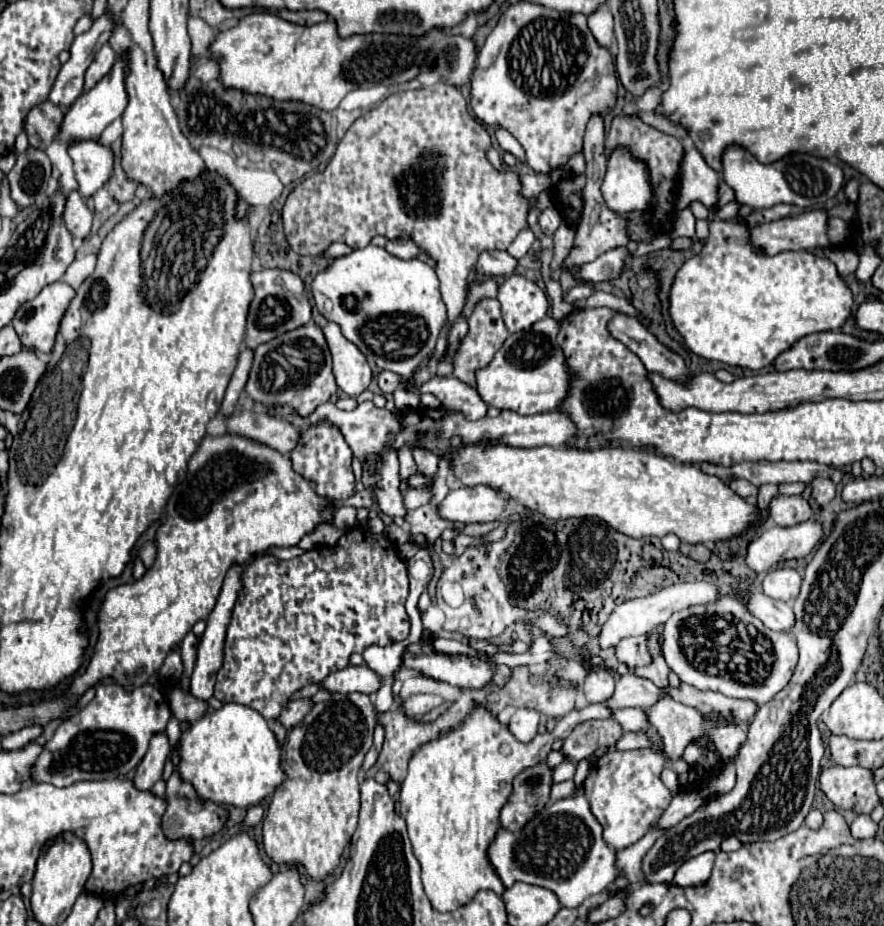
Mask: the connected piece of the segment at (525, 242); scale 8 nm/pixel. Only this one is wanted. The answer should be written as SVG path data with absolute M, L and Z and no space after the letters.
M526 228L526 230L522 230L518 236L516 236L516 240L510 244L510 248L508 248L508 252L510 254L514 254L514 258L522 258L528 250L530 250L530 246L532 246L532 242L536 240L536 236L534 236L534 232L530 230L530 228Z

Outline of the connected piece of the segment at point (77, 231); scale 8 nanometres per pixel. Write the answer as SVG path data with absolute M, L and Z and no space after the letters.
M78 190L66 194L66 208L64 208L64 222L66 228L74 238L84 238L92 226L92 212L86 206L86 200Z

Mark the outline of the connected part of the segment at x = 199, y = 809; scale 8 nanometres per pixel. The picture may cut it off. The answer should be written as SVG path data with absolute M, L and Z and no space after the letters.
M178 744L174 746L174 752L172 752L172 764L174 764L174 772L172 772L172 776L170 776L168 782L166 782L168 808L166 808L166 814L164 814L164 818L162 818L164 834L166 834L170 840L178 840L178 838L202 840L202 838L210 838L210 836L218 834L218 832L224 828L224 824L226 824L228 812L226 812L224 808L220 808L216 802L200 800L200 798L192 792L192 786L188 786L190 792L186 792L186 790L182 790L182 786L178 786L178 784L184 784L184 780L182 780L180 774L176 772L176 768L178 768Z

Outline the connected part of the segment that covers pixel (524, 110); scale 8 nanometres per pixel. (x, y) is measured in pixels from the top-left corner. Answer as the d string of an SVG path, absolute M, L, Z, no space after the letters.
M516 2L502 12L498 24L490 32L478 54L478 68L472 78L472 110L478 116L478 120L482 120L486 126L504 126L526 150L526 164L534 172L550 174L554 168L564 166L570 160L570 156L582 150L584 128L590 114L608 114L616 102L616 88L618 84L614 76L612 56L608 48L602 48L596 42L590 28L586 26L584 14L558 12L530 2Z

